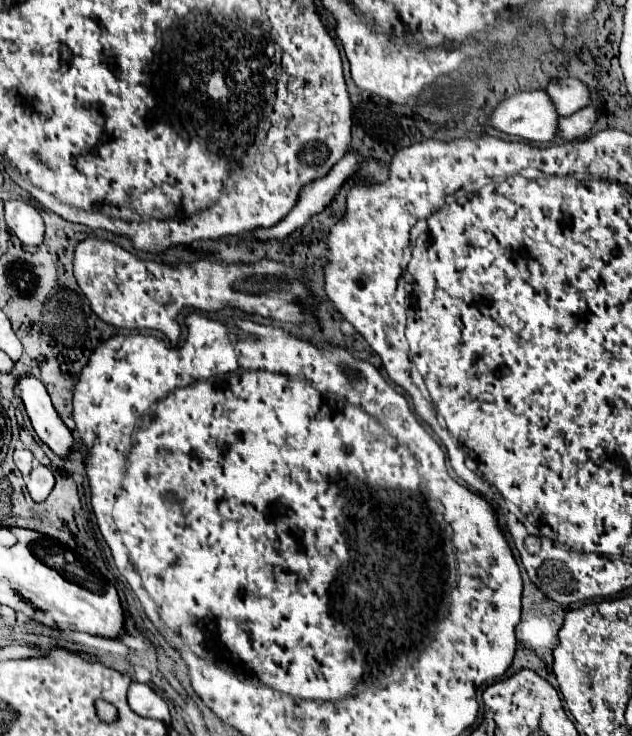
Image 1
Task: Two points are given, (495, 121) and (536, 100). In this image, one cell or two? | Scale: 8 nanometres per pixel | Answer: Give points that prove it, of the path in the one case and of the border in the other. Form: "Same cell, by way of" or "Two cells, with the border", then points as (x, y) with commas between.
Same cell, by way of (514, 103)

